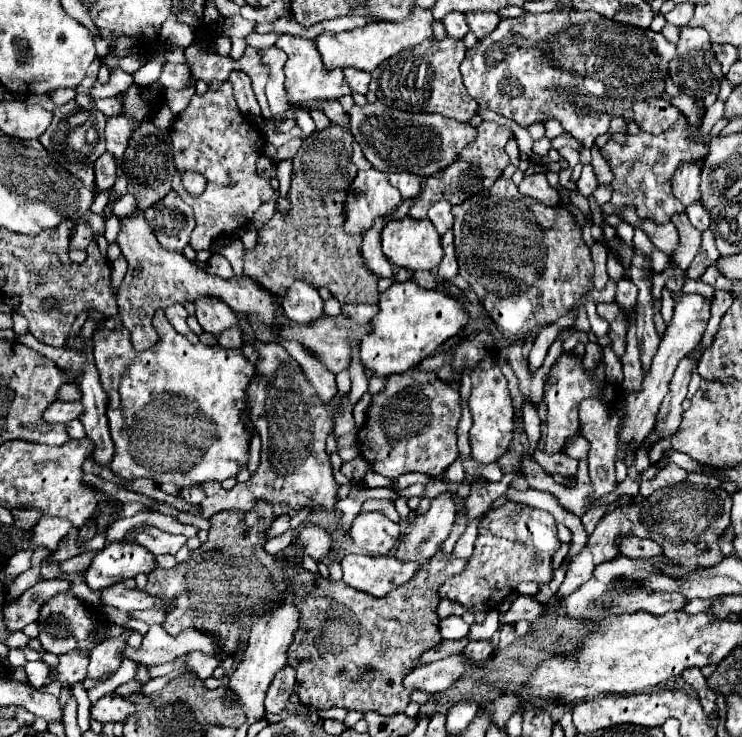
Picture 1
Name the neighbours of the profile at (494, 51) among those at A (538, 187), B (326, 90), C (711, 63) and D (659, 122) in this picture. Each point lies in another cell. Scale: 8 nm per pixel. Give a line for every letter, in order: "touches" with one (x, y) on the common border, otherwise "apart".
A: apart
B: apart
C: touches (671, 60)
D: touches (645, 99)

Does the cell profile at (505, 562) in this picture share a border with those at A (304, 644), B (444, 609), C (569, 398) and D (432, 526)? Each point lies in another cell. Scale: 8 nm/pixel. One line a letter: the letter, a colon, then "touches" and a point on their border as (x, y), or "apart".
A: touches (448, 578)
B: touches (454, 602)
C: apart
D: apart

